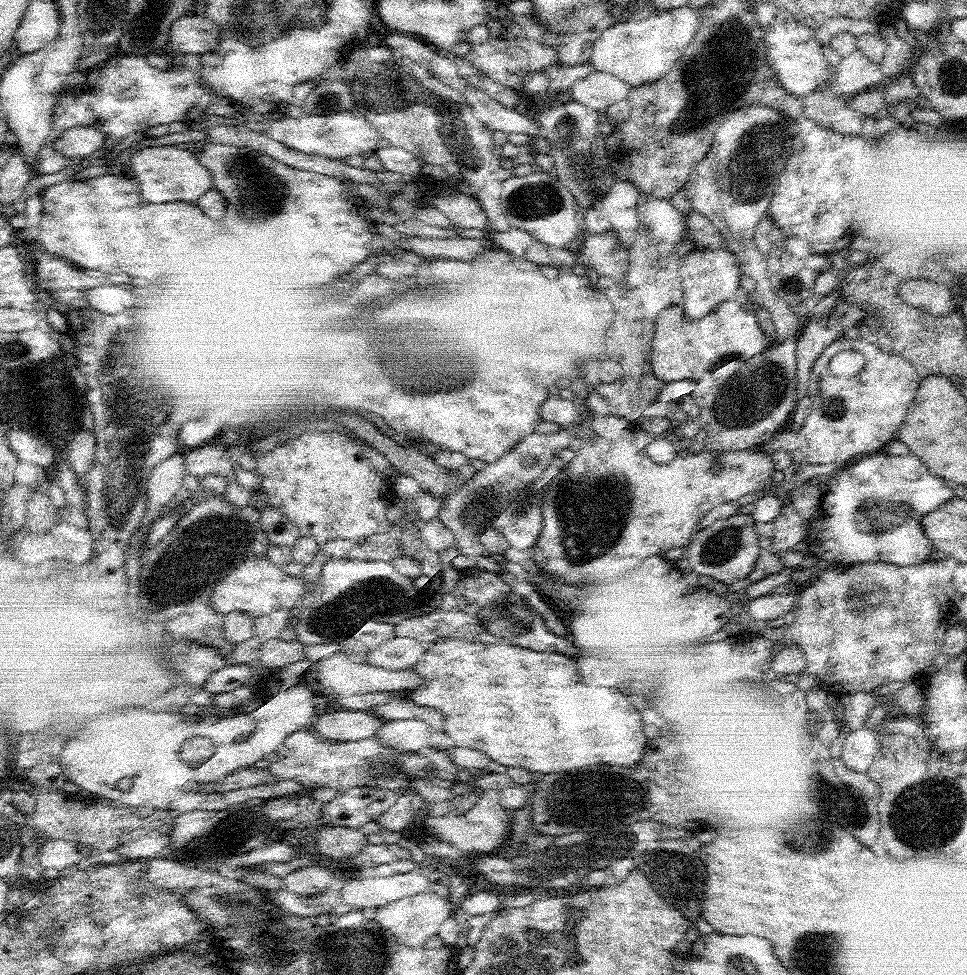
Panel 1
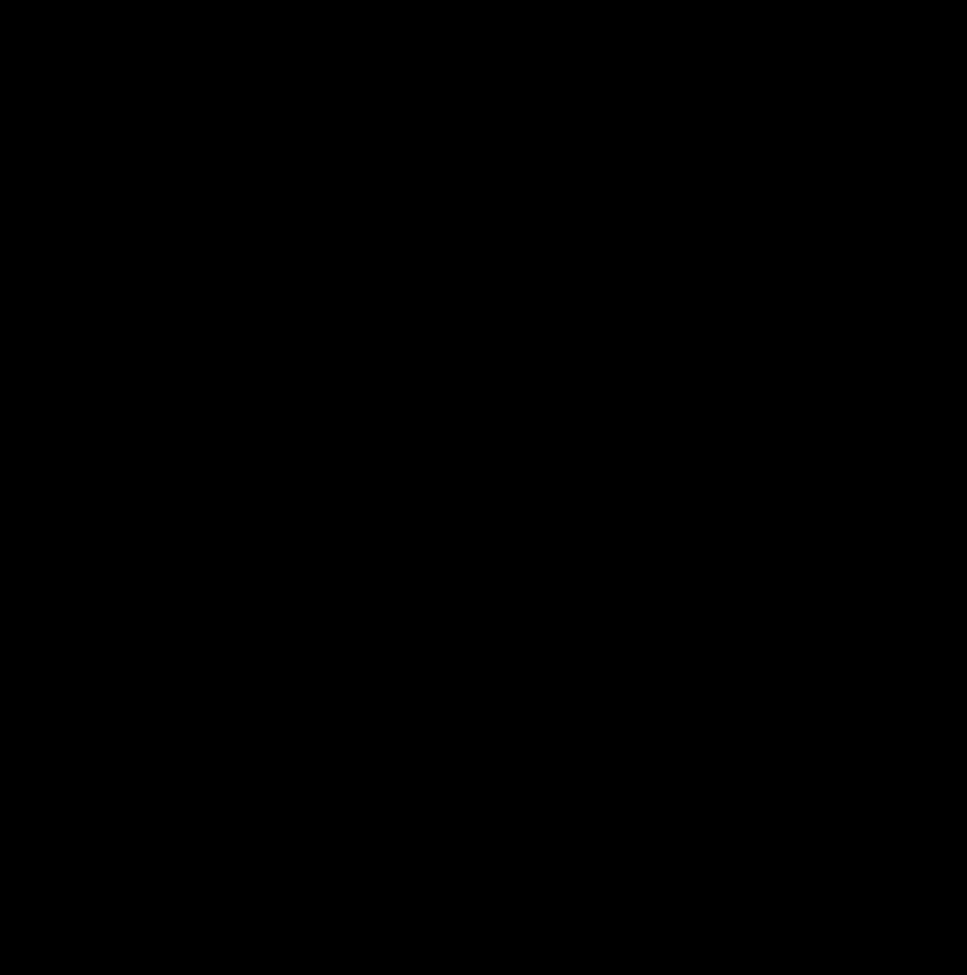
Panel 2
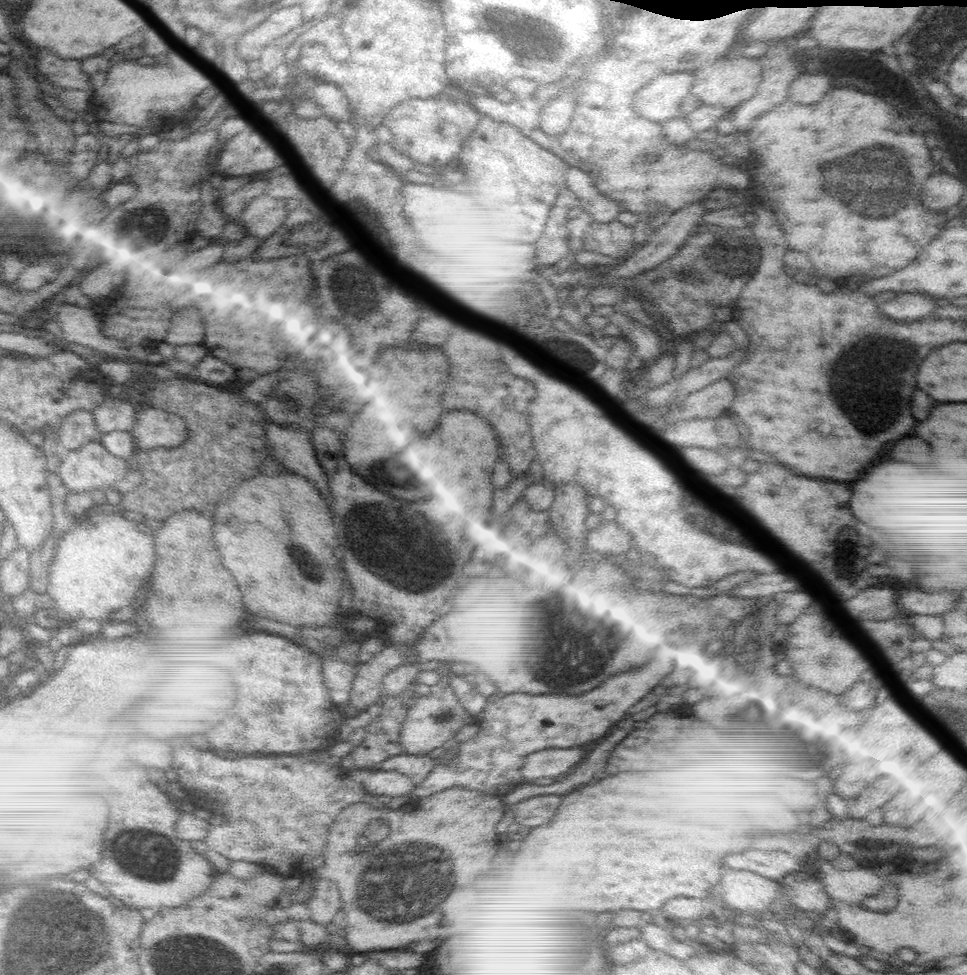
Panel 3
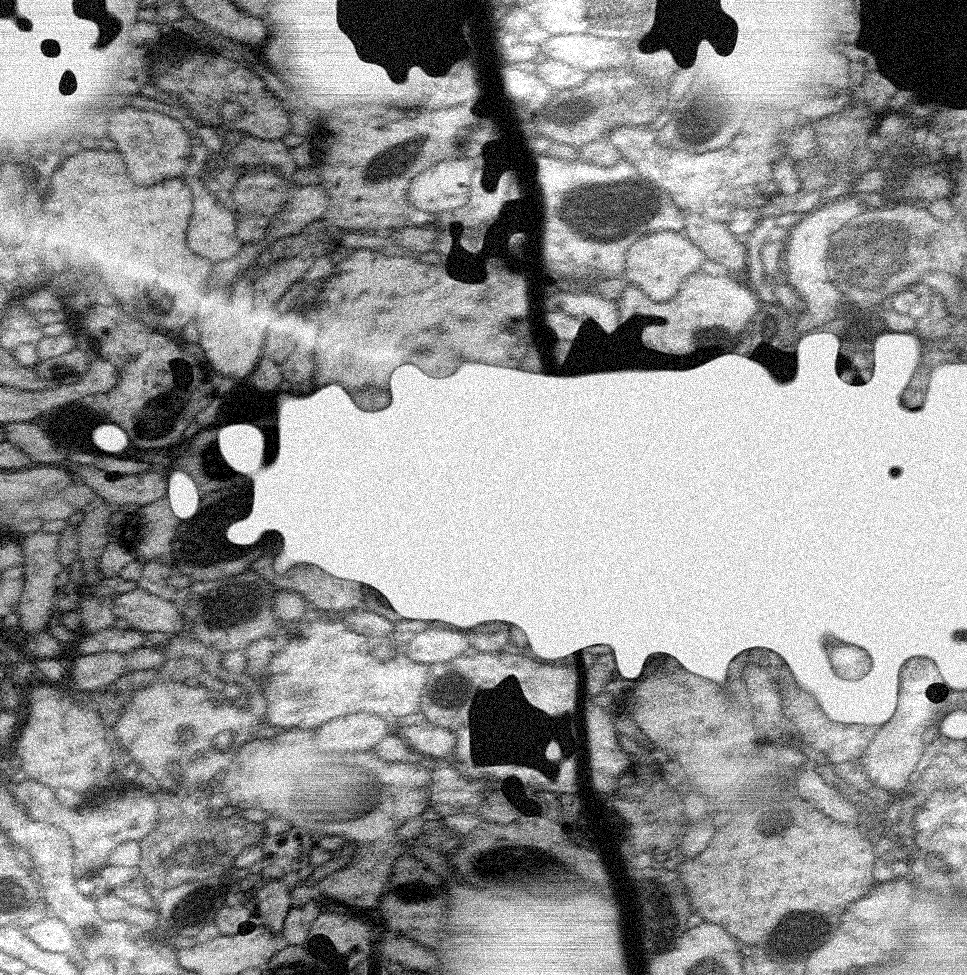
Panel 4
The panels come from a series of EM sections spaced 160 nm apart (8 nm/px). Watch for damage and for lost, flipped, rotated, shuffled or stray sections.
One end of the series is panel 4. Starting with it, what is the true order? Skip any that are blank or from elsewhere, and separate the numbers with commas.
4, 1, 3

